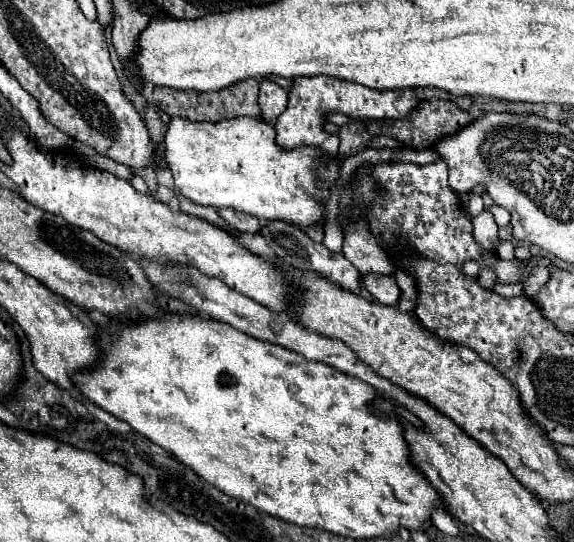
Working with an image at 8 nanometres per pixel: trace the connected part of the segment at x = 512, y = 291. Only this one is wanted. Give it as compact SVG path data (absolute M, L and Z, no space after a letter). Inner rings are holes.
M497 283L493 287L493 291L499 293L501 297L527 297L527 293L525 293L521 283L517 283L517 285L501 285L501 283Z

